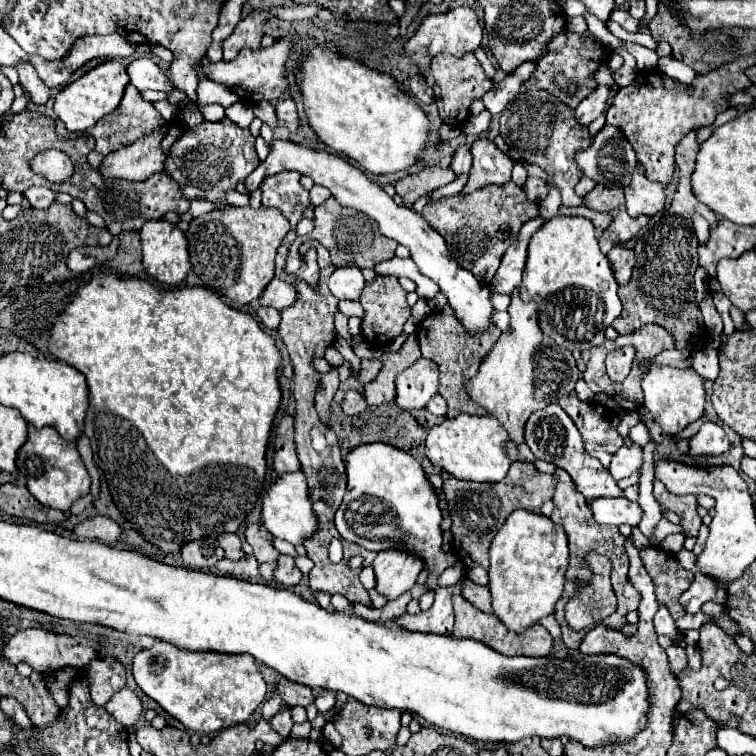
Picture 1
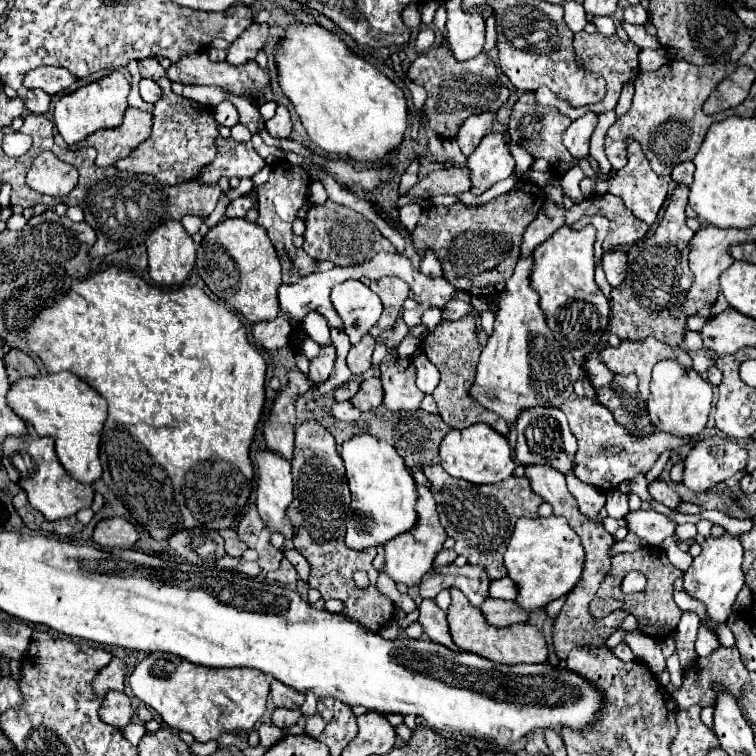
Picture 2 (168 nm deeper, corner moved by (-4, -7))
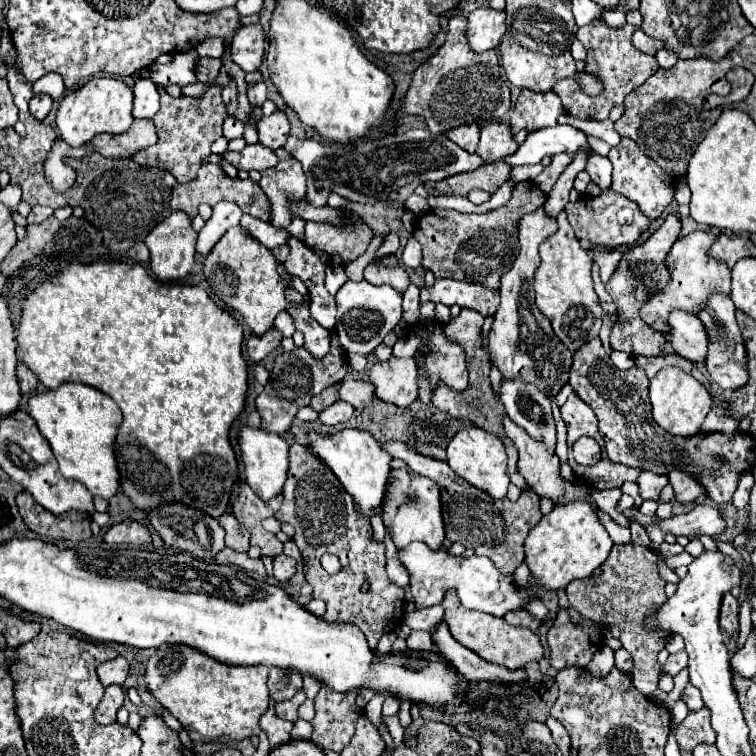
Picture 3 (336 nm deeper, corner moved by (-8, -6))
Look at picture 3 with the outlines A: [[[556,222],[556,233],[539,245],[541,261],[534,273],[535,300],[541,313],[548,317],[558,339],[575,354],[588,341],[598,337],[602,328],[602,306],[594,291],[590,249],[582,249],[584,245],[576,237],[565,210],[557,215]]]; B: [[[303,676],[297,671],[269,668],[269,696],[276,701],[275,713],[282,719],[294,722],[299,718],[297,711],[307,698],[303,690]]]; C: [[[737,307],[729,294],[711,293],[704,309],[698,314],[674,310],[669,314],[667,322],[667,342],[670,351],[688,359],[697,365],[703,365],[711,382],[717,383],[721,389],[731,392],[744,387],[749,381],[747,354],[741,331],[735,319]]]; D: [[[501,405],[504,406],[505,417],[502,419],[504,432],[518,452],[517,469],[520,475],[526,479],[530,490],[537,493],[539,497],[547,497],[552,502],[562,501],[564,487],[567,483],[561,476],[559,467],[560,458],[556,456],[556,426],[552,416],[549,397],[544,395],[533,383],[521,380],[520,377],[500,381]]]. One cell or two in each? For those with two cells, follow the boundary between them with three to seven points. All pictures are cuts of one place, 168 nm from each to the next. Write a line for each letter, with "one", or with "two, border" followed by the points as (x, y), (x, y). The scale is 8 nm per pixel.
A: one
B: two, border (302, 690), (287, 699), (276, 702)
C: two, border (696, 314), (695, 316), (707, 332), (706, 356), (702, 364)
D: two, border (505, 416), (529, 435), (553, 451)

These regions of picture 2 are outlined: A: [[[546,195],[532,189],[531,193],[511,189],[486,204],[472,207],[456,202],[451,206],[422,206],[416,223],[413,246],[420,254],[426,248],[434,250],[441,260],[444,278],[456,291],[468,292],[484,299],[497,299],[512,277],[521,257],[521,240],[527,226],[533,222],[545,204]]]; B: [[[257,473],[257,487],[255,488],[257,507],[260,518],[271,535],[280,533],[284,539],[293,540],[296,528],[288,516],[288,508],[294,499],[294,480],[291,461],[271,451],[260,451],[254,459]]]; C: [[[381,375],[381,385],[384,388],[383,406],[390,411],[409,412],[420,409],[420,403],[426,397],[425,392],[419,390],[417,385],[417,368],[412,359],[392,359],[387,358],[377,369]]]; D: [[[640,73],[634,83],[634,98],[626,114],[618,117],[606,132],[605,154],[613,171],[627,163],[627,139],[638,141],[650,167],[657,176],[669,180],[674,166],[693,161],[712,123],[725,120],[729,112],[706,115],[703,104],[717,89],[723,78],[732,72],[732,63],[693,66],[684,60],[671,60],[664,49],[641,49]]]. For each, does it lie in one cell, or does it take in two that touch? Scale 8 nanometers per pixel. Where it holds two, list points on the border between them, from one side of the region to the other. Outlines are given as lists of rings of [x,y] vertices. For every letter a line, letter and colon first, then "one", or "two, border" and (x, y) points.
A: one
B: one
C: one
D: two, border (669, 61), (652, 71), (640, 72)

